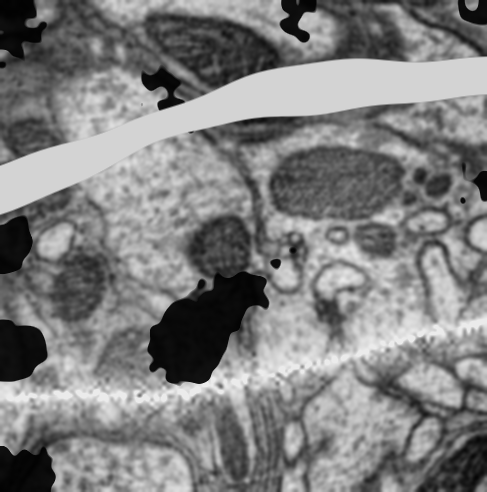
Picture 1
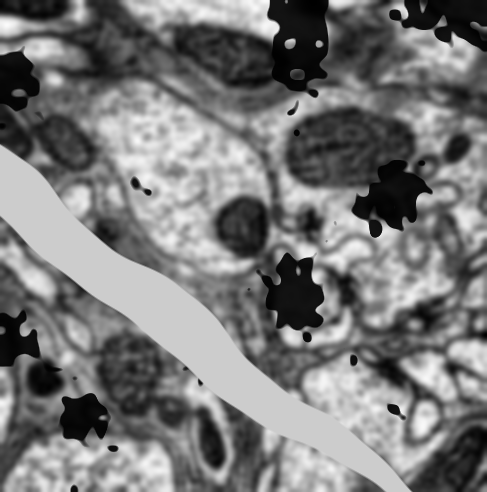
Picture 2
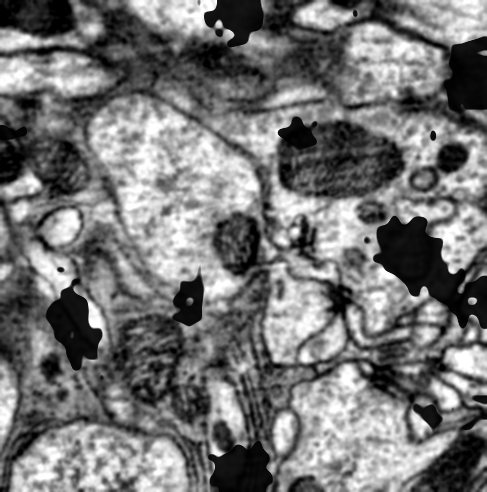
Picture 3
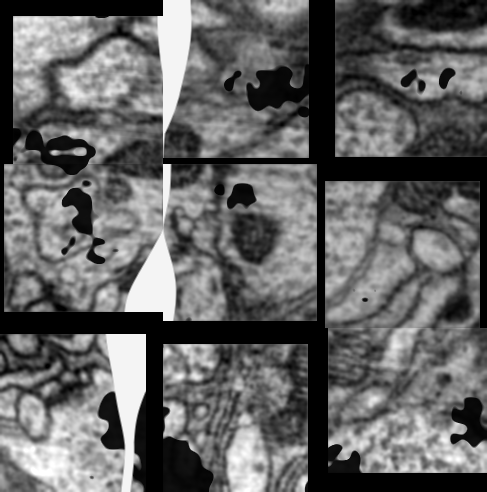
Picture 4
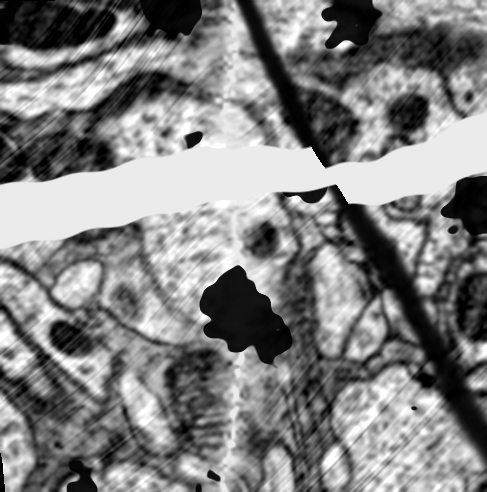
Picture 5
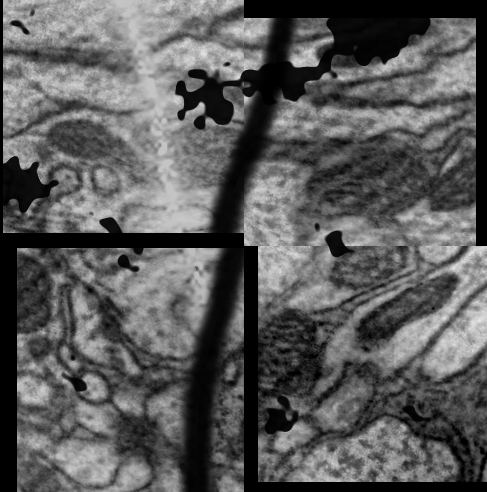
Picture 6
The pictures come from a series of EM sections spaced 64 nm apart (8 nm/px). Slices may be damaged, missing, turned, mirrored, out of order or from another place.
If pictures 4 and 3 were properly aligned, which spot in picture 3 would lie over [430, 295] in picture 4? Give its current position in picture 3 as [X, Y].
[67, 276]

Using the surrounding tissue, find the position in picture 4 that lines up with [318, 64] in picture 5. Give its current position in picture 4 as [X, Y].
[128, 115]

